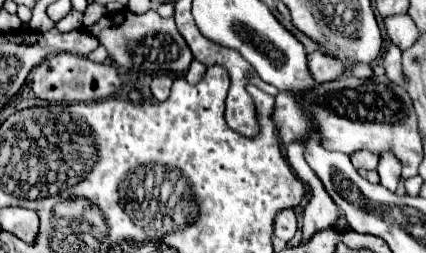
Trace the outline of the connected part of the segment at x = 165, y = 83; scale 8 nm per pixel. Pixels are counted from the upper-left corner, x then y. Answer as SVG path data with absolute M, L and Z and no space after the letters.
M154 76L150 82L150 92L154 96L154 100L164 102L170 96L170 88L172 88L172 78L170 76Z

